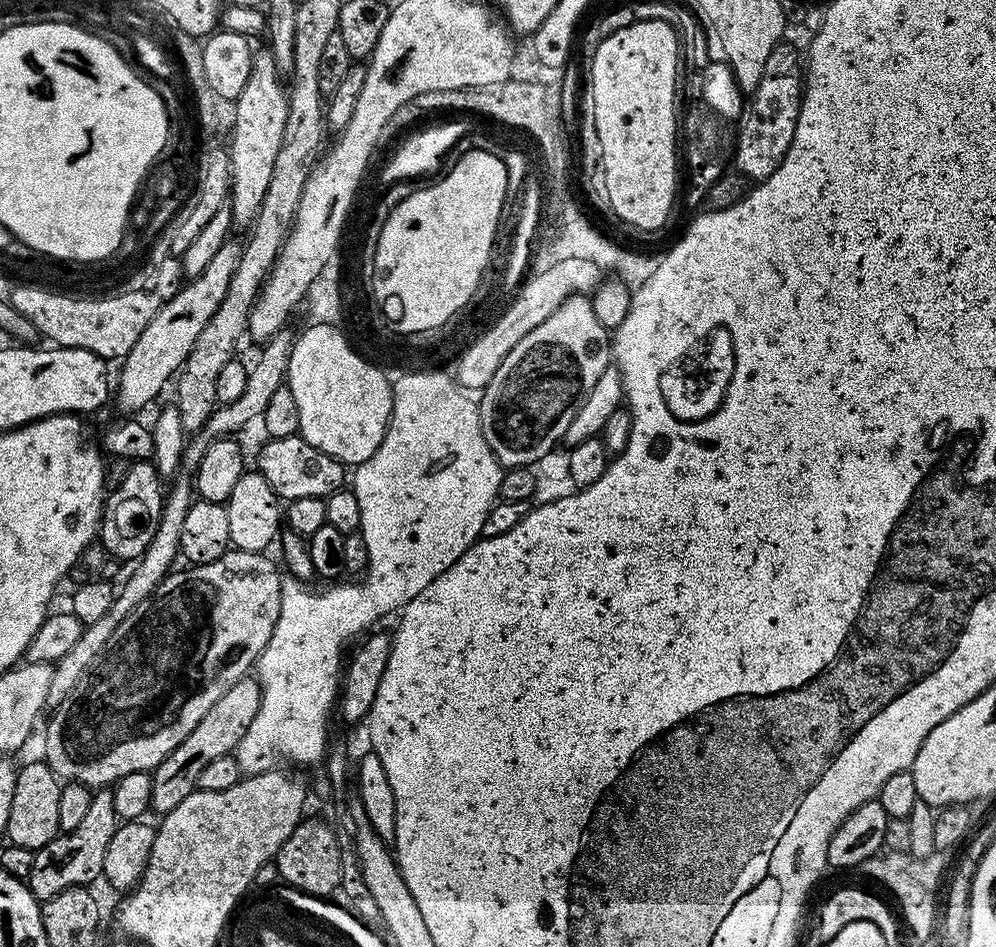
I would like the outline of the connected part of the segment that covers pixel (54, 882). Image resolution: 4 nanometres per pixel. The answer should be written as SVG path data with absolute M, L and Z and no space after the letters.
M105 786L92 792L90 808L78 828L56 836L46 846L35 849L27 885L37 900L43 902L62 894L67 888L82 888L91 885L91 880L99 881L104 874L103 860L106 858L106 845L114 838L118 817L114 810L112 788Z

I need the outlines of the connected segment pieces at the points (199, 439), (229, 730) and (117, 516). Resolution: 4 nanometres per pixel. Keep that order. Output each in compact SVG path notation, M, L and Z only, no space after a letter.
M285 330L274 334L271 339L265 341L264 348L260 352L260 357L256 360L256 365L253 363L248 370L246 378L246 390L242 390L235 402L229 404L221 404L213 412L212 416L204 423L203 428L195 433L187 441L184 449L183 467L188 470L195 470L198 462L202 462L202 456L206 454L206 450L216 440L223 440L236 434L236 431L243 426L247 420L263 417L266 406L270 406L270 398L274 394L274 390L285 387L288 379L288 363L290 362L290 354L292 353L292 345L294 343L293 333Z
M247 676L236 682L230 690L226 690L226 694L218 698L218 702L214 702L214 707L206 714L206 718L202 718L202 722L198 722L198 726L194 726L194 730L186 734L186 742L182 742L182 746L171 752L152 772L153 813L163 814L174 810L174 806L178 806L182 798L197 791L198 774L202 774L209 762L235 753L242 735L250 728L250 723L254 722L254 716L261 706L262 693L259 681Z
M138 460L131 463L126 480L107 493L104 502L104 515L100 517L99 543L107 555L121 562L135 562L154 542L154 530L162 518L165 493L160 492L162 477L151 460Z

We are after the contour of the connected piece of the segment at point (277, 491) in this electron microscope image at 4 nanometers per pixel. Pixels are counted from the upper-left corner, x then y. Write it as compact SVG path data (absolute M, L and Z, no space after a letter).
M300 435L287 436L286 438L268 438L260 448L260 457L257 458L255 467L270 482L274 494L281 501L297 500L298 498L327 498L339 488L345 487L346 468L340 461L335 460L330 454L310 446Z

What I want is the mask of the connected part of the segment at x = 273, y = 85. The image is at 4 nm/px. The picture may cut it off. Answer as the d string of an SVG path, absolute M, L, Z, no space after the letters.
M257 51L252 57L252 70L240 97L234 102L236 121L232 124L232 144L230 143L230 159L232 162L232 183L230 185L230 203L232 218L237 225L251 225L262 206L262 198L266 198L266 186L270 186L270 173L274 171L274 161L278 159L278 146L282 146L282 130L286 130L288 117L288 93L281 83L282 77L271 51Z

